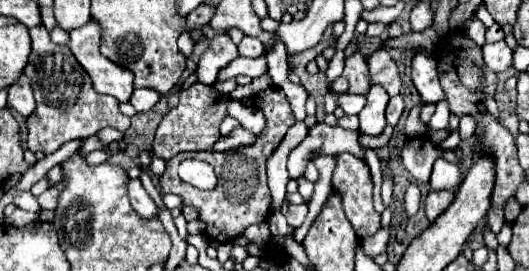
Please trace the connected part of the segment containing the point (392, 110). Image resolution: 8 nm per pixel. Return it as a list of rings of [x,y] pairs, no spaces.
[[[400,95],[392,97],[390,103],[388,103],[388,107],[386,107],[386,121],[394,127],[394,125],[398,123],[398,119],[400,119],[402,111],[404,111],[404,101],[402,101],[402,97],[400,97]]]

